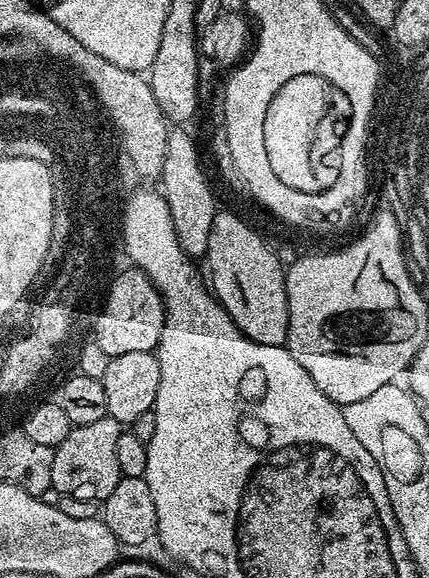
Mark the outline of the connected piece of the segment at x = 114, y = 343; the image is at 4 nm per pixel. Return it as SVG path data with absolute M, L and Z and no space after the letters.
M126 274L120 282L116 282L116 290L114 296L108 301L108 310L100 318L100 342L103 345L103 352L106 352L109 358L114 356L126 356L126 352L153 352L156 349L156 345L160 342L162 336L162 328L164 327L164 299L160 297L160 293L156 288L149 288L148 284L140 279L140 274Z

